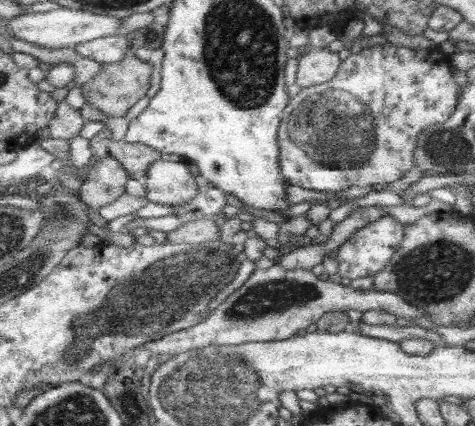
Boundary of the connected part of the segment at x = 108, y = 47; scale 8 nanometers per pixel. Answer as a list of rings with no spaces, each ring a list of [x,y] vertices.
[[[114,36],[89,40],[78,44],[74,49],[81,56],[90,58],[100,64],[120,63],[133,46],[129,37]]]

